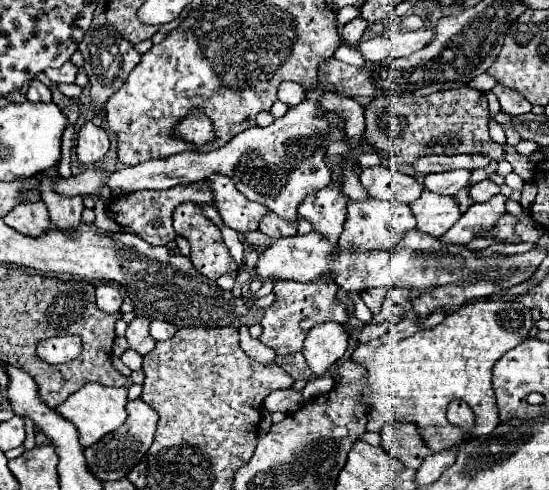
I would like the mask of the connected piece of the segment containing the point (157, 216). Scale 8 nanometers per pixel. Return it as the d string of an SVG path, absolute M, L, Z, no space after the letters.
M198 181L192 185L176 185L166 191L136 191L132 195L124 193L122 197L108 201L106 211L112 221L116 221L124 229L140 235L142 239L146 239L146 243L168 245L176 237L176 233L172 229L172 211L180 203L188 203L188 201L206 203L212 207L212 187L208 187L208 181Z

